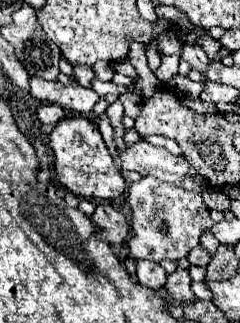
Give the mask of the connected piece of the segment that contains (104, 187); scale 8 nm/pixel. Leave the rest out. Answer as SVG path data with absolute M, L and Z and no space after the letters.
M65 117L49 135L51 147L55 153L55 173L57 181L67 187L73 195L85 199L115 199L123 193L125 181L115 165L113 157L109 155L105 141L97 125L87 117Z

